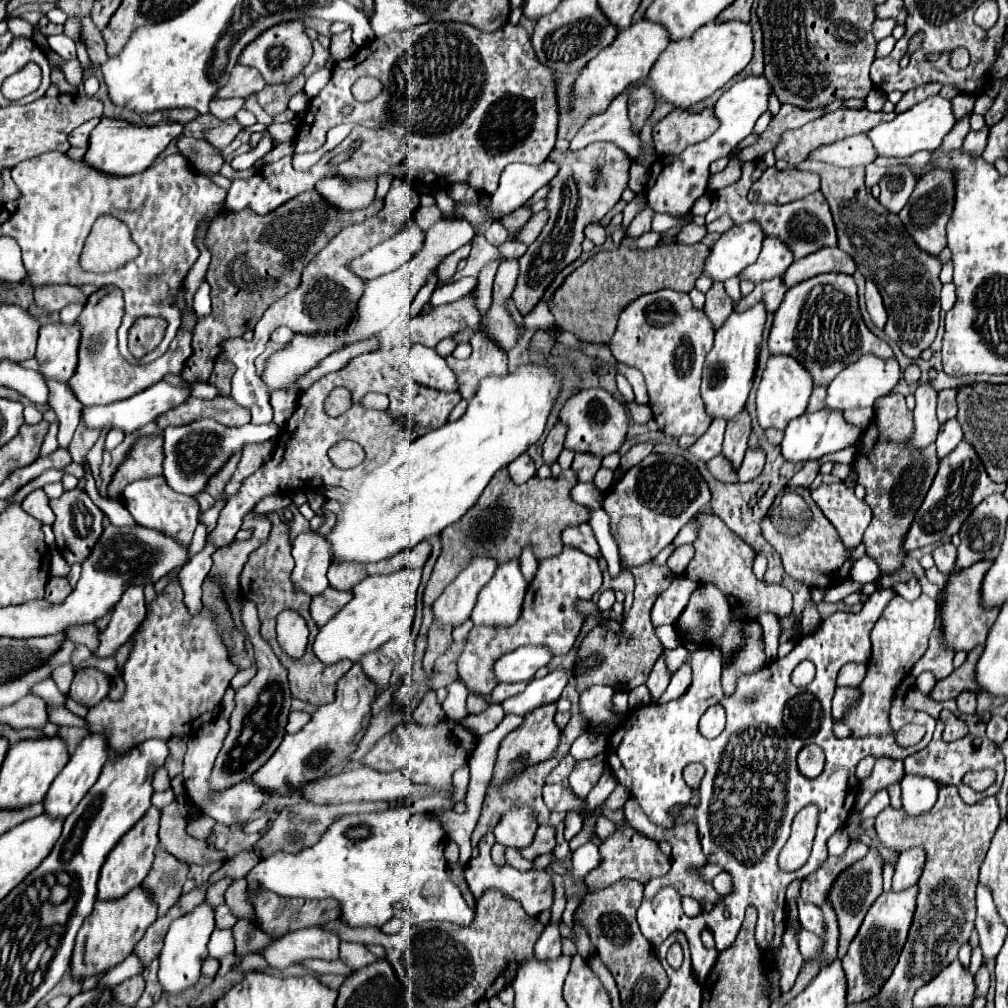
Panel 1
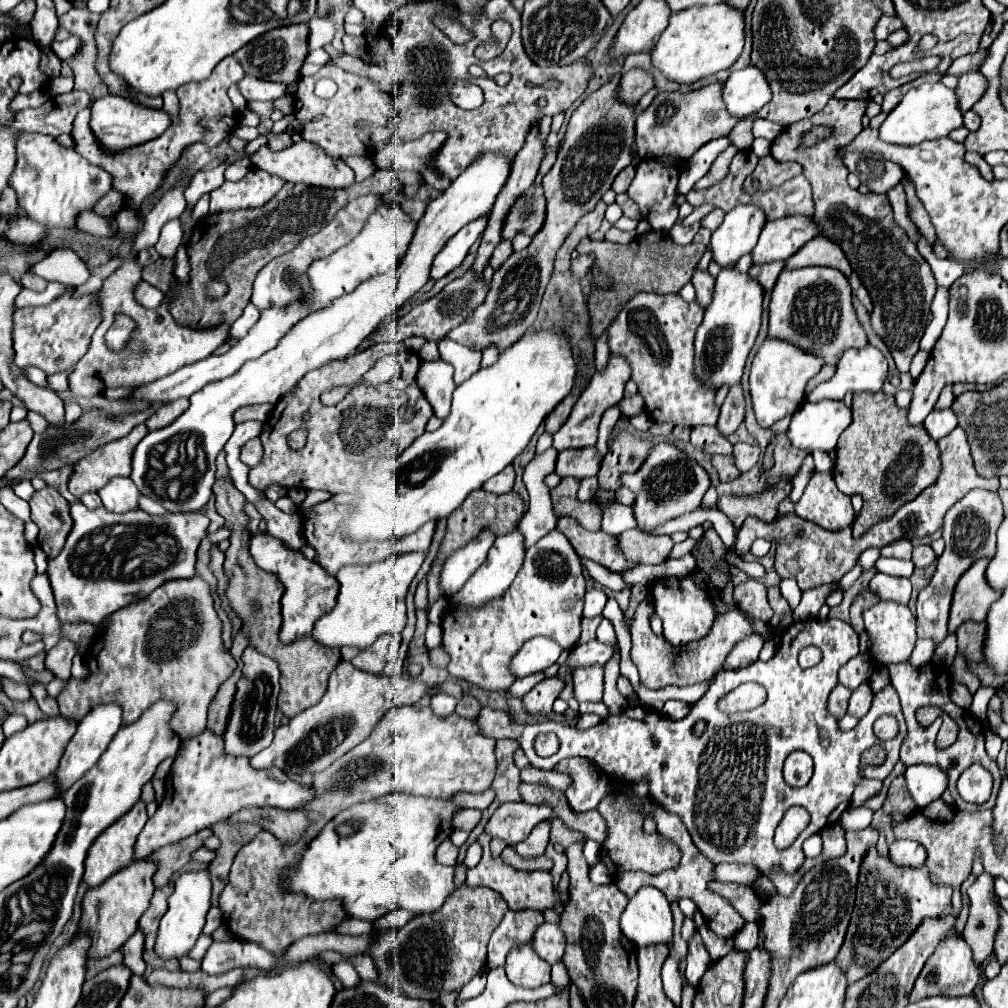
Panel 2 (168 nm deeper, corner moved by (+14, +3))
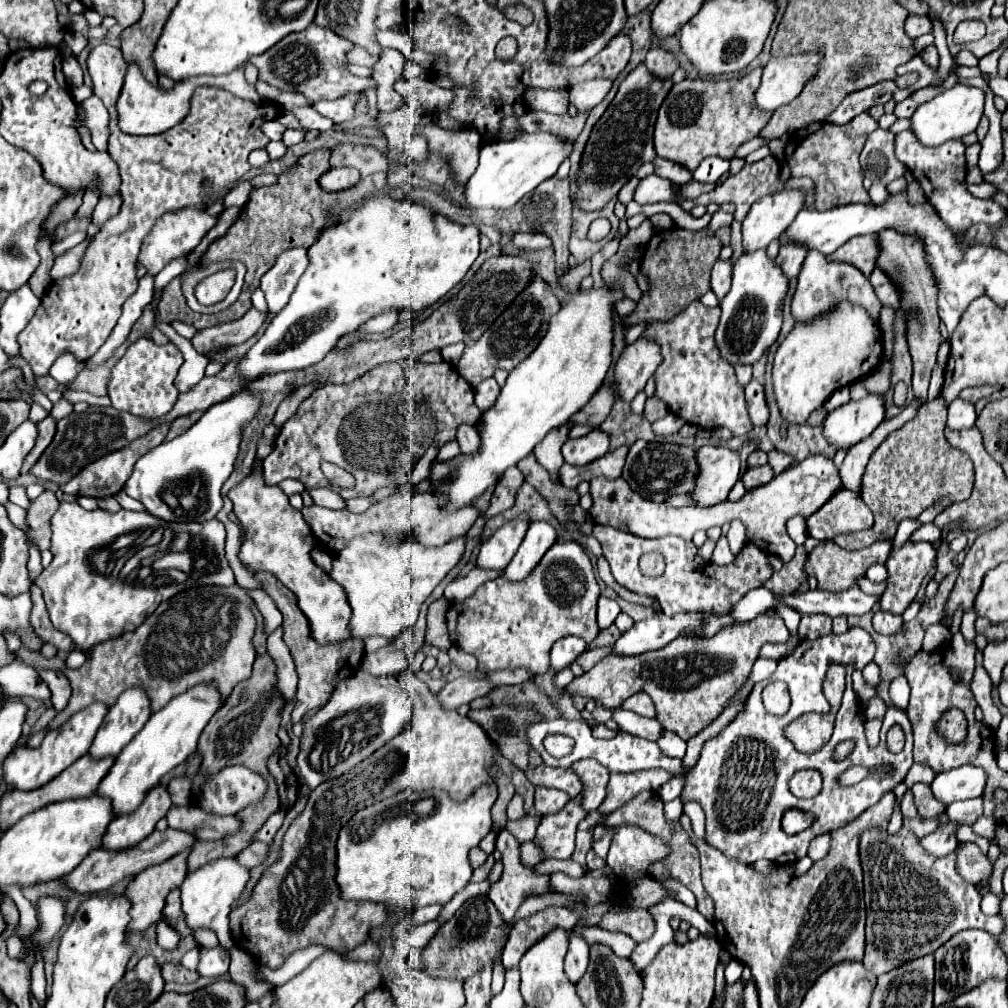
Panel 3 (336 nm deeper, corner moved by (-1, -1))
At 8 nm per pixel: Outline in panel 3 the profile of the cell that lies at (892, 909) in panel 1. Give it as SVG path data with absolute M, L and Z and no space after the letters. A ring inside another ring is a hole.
M868 828L860 834L860 864L862 864L862 872L864 872L864 896L868 900L866 904L866 956L864 956L864 966L874 972L876 976L888 972L888 970L894 970L898 968L900 964L906 964L908 960L914 960L914 958L922 958L926 954L932 954L936 952L944 942L948 942L956 932L962 932L966 928L980 928L980 930L986 930L990 932L992 936L1000 936L1004 932L1004 920L1002 916L986 916L982 910L980 910L980 900L982 900L982 894L978 890L976 884L970 884L966 882L958 872L956 872L956 854L948 854L946 858L934 858L930 856L922 846L920 846L920 840L916 838L916 834L910 830L910 828L900 828L898 834L888 834L886 830L880 830L880 828Z

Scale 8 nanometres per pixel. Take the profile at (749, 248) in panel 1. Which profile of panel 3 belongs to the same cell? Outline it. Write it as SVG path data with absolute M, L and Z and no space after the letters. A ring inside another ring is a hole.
M782 190L756 200L742 222L744 250L754 252L766 248L770 240L780 238L804 208L802 190Z

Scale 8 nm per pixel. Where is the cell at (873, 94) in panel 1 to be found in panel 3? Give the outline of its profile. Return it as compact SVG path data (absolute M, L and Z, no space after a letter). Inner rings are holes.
M874 130L866 138L866 146L860 154L860 166L872 182L890 184L904 176L906 166L894 154L894 134L890 130Z

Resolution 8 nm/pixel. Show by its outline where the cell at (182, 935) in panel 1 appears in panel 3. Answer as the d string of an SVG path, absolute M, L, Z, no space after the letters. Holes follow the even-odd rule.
M218 858L218 860L212 860L208 864L200 866L192 874L188 874L180 886L182 908L186 914L188 926L192 930L196 930L200 926L212 928L219 938L220 945L227 950L232 948L234 942L230 936L230 928L228 928L228 914L232 910L232 904L242 896L248 880L250 880L250 870L246 866L242 866L236 858Z

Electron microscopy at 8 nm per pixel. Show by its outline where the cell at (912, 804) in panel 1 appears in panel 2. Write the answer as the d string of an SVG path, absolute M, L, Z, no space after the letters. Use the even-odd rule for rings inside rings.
M917 764L905 770L907 790L919 808L941 798L945 790L945 780L947 780L945 772L941 772L937 766Z

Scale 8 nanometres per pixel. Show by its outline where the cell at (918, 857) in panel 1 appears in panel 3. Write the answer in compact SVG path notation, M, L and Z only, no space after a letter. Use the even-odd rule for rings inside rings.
M948 820L946 824L938 826L932 834L928 834L928 836L924 836L924 838L920 840L922 848L924 848L926 852L930 852L932 856L938 856L938 858L940 858L940 856L948 856L948 854L954 852L956 846L958 846L956 830L958 830L960 824L962 824L962 822Z

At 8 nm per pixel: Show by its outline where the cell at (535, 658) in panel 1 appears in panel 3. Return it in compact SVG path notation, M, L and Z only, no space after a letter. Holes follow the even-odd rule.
M566 636L566 638L558 640L550 652L550 668L554 668L554 670L568 668L586 650L586 646L588 644L584 640L580 640L578 636Z

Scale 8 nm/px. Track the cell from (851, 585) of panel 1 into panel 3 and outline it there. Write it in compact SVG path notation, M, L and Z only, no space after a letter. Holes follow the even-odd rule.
M906 518L906 520L902 520L900 522L900 526L898 526L898 532L896 532L896 536L894 536L894 548L900 548L900 544L904 544L918 528L922 526L922 522L920 520L916 520L916 518Z

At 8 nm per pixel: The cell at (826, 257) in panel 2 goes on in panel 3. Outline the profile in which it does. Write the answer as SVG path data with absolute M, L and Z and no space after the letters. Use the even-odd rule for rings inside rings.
M868 234L868 236L856 236L856 238L848 240L844 246L840 246L828 258L838 260L838 262L848 262L848 264L856 266L858 270L862 270L866 276L870 276L874 266L876 266L878 256L880 256L878 236Z

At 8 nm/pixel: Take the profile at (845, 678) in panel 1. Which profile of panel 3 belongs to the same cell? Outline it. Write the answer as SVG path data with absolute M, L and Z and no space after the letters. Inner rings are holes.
M870 662L870 664L862 670L862 676L864 676L864 680L866 680L870 686L878 686L878 682L880 682L880 670L878 670L878 666L876 666L874 662Z

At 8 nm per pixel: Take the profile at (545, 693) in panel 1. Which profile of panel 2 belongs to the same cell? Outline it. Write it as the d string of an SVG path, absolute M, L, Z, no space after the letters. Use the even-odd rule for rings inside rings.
M591 640L587 644L577 644L569 652L569 656L565 660L565 668L567 668L569 674L573 674L575 668L593 666L593 664L603 666L611 656L613 656L613 648L611 646L605 646L599 640Z

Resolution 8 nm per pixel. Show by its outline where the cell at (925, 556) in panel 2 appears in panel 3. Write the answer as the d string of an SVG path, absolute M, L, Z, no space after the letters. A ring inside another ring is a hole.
M906 542L902 548L898 550L892 550L888 560L886 560L886 570L888 570L888 578L886 578L886 592L884 596L880 598L880 608L884 612L890 612L890 614L902 614L910 604L912 600L916 598L918 594L918 588L926 576L926 572L932 568L932 562L934 562L934 548L930 542Z

